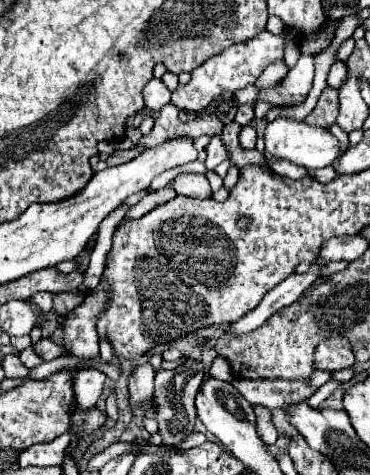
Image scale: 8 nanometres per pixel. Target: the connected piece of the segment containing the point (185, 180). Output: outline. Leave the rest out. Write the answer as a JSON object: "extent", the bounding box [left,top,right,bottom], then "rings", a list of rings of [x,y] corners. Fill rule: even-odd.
{"extent":[172,173,212,199],"rings":[[[180,173],[174,179],[172,187],[176,189],[178,195],[188,195],[196,199],[206,199],[212,195],[206,175],[200,175],[200,173]]]}

